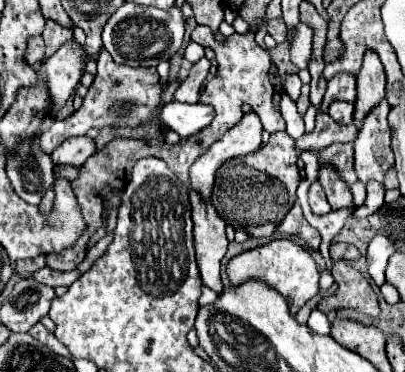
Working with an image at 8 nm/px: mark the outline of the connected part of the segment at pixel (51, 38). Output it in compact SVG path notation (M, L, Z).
M48 21L42 33L42 39L46 41L46 57L52 57L52 53L56 53L56 49L60 49L60 45L68 43L72 37L72 29L64 29L58 23Z

